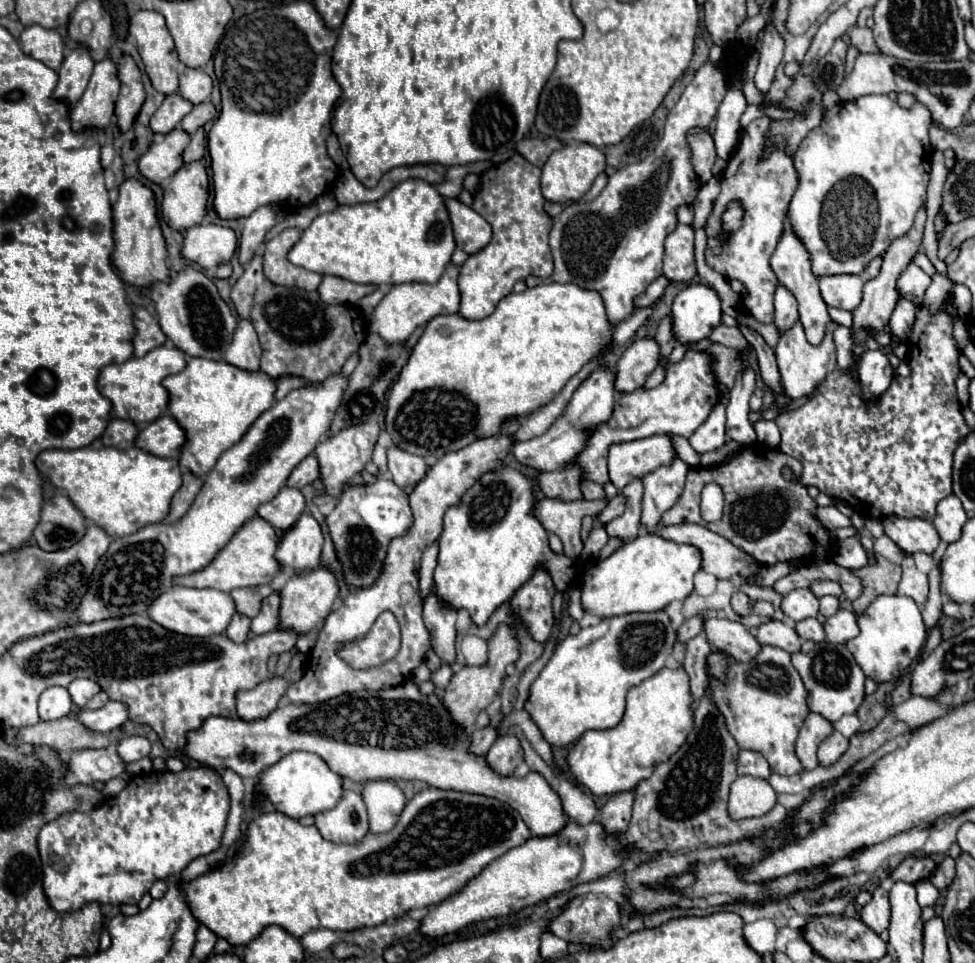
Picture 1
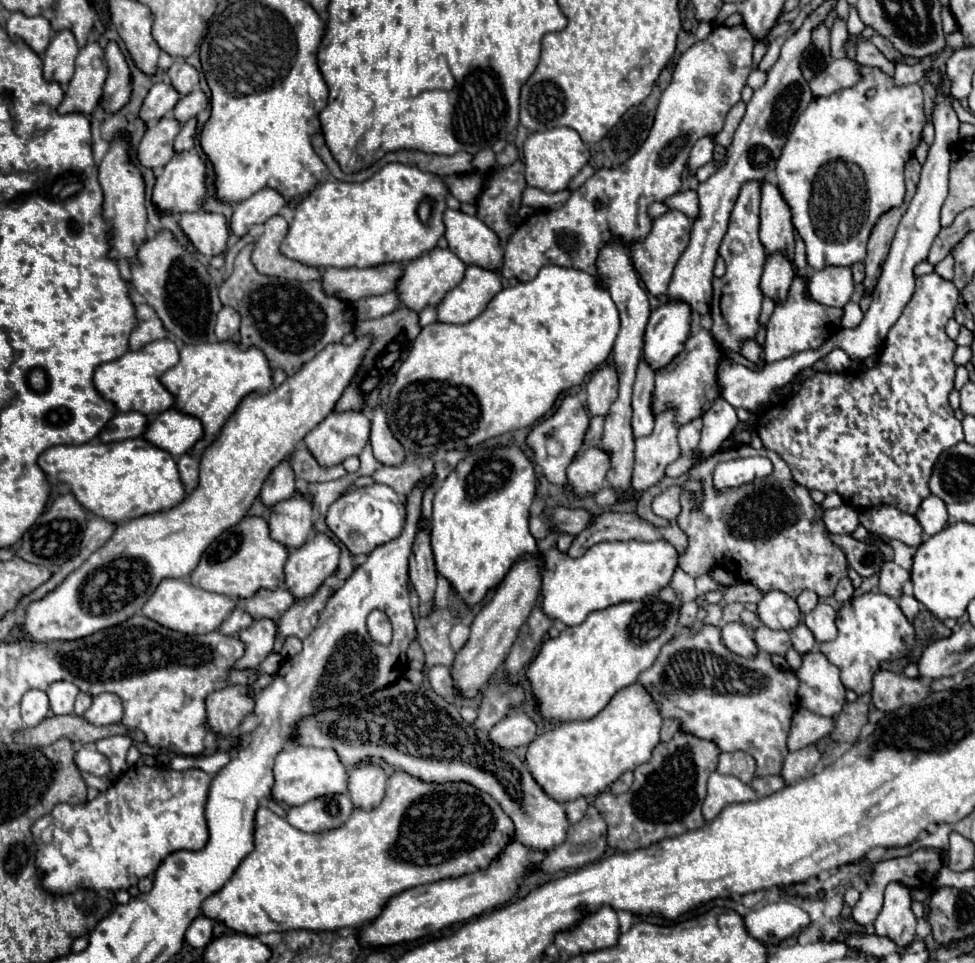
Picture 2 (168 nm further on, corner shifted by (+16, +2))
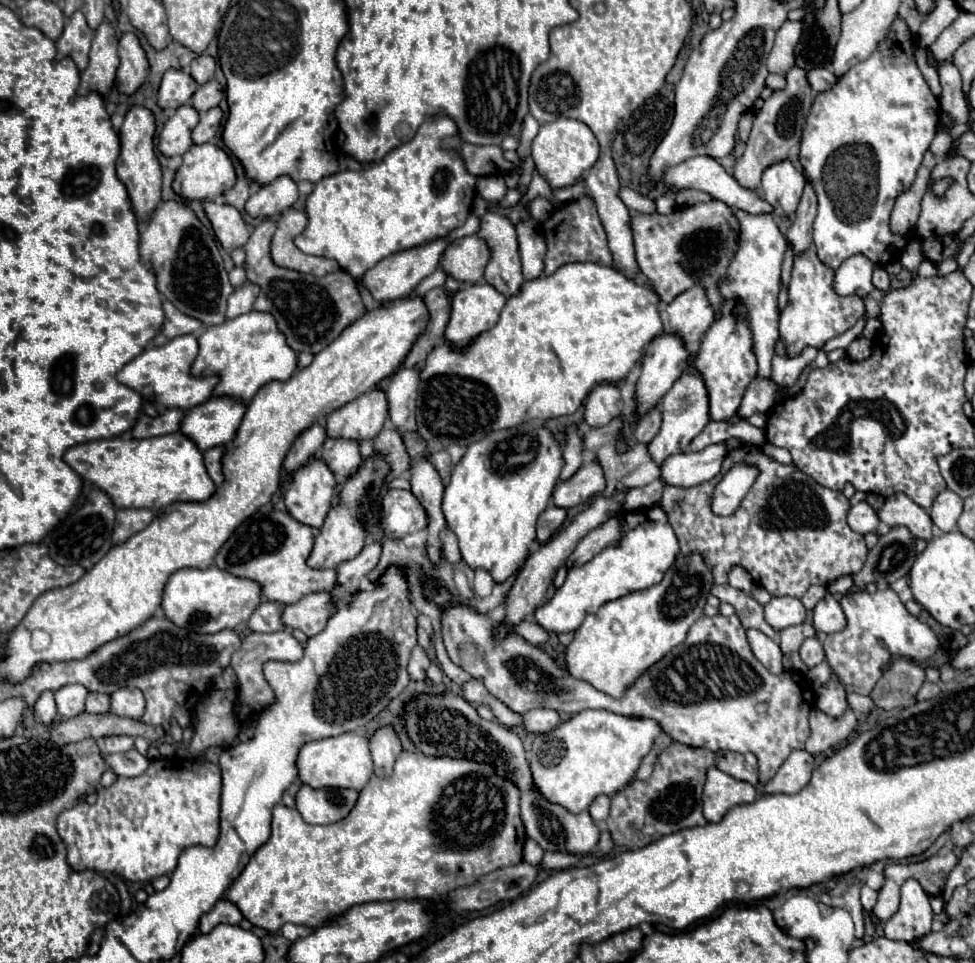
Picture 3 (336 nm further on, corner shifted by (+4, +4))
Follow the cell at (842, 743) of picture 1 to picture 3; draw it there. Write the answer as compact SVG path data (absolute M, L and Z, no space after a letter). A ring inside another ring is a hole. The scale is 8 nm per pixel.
M794 750L778 768L776 776L764 786L764 790L768 794L794 794L796 790L802 790L812 774L812 764L812 754L808 754L806 750Z

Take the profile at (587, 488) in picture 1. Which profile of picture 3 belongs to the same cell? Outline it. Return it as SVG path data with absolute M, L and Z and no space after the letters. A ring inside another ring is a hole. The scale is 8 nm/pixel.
M570 426L566 430L566 436L568 436L568 442L564 446L564 460L566 460L566 464L562 468L560 480L568 480L580 468L580 464L582 464L582 450L584 450L582 448L582 440L580 440L580 436L578 436L574 426Z

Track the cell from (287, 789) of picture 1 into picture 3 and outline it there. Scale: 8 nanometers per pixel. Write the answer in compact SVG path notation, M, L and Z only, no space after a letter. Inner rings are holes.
M346 732L334 738L324 738L316 742L308 742L302 746L298 754L298 776L302 782L310 786L332 786L332 788L352 788L362 790L374 772L368 740L360 734Z

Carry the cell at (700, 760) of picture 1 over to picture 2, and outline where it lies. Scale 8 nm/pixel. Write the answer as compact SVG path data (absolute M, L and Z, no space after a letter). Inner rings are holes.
M678 730L668 744L658 744L652 758L634 770L634 782L628 792L620 796L602 792L594 800L608 824L608 846L632 852L638 848L648 848L664 838L702 828L706 824L702 816L706 782L716 770L720 754L720 748L712 740L698 738L684 730Z

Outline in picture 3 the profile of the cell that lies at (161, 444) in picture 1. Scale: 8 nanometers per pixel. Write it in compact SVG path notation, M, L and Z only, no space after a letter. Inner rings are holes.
M216 396L186 412L180 432L188 434L200 450L228 444L246 414L246 404L238 398Z

